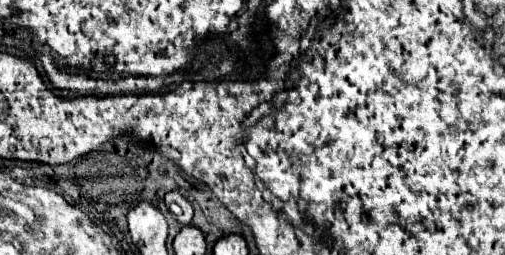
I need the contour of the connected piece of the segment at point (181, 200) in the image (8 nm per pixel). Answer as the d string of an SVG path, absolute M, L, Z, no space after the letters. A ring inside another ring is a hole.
M176 190L168 192L168 194L164 196L164 202L166 202L168 210L174 214L174 218L176 218L178 222L190 224L192 216L194 216L194 210L192 210L192 204L190 204L180 192L176 192Z

